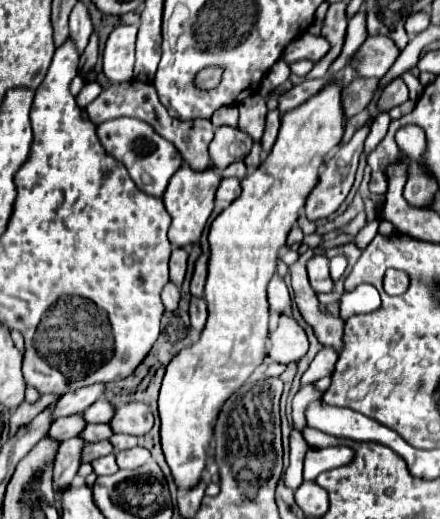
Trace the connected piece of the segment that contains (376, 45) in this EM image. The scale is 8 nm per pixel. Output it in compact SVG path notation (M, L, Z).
M370 36L362 44L360 52L352 60L352 68L366 78L382 78L396 58L400 56L400 48L388 36Z

